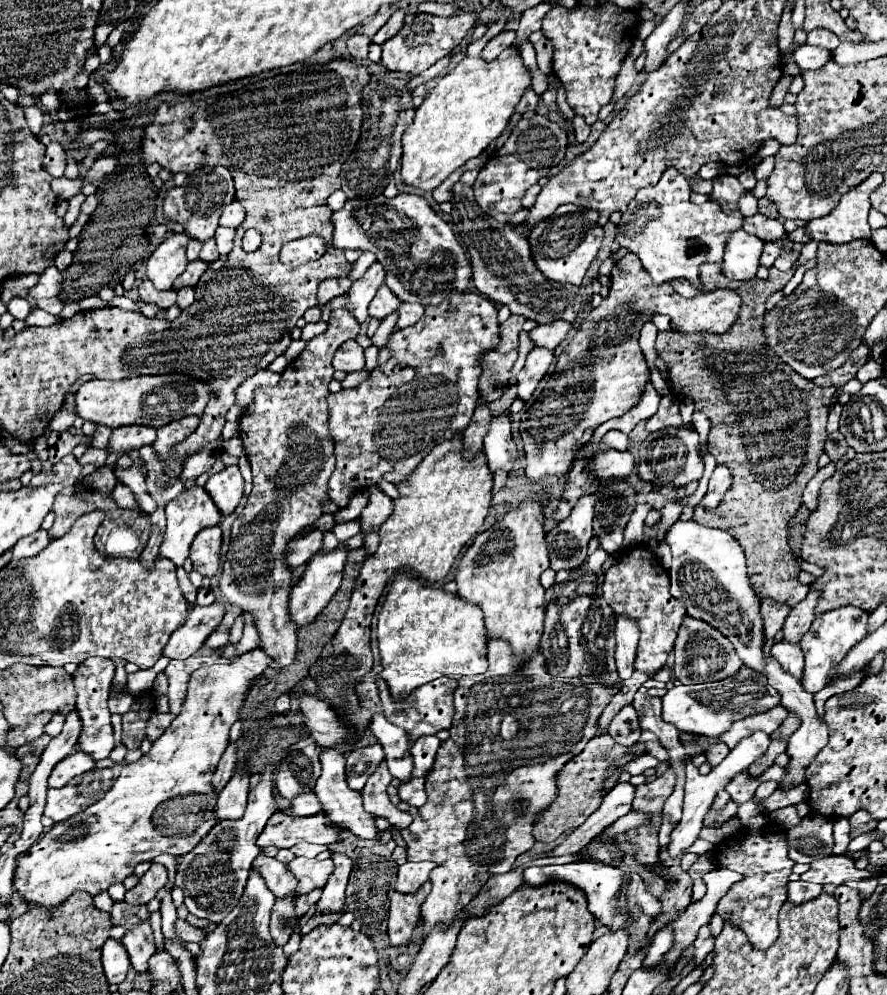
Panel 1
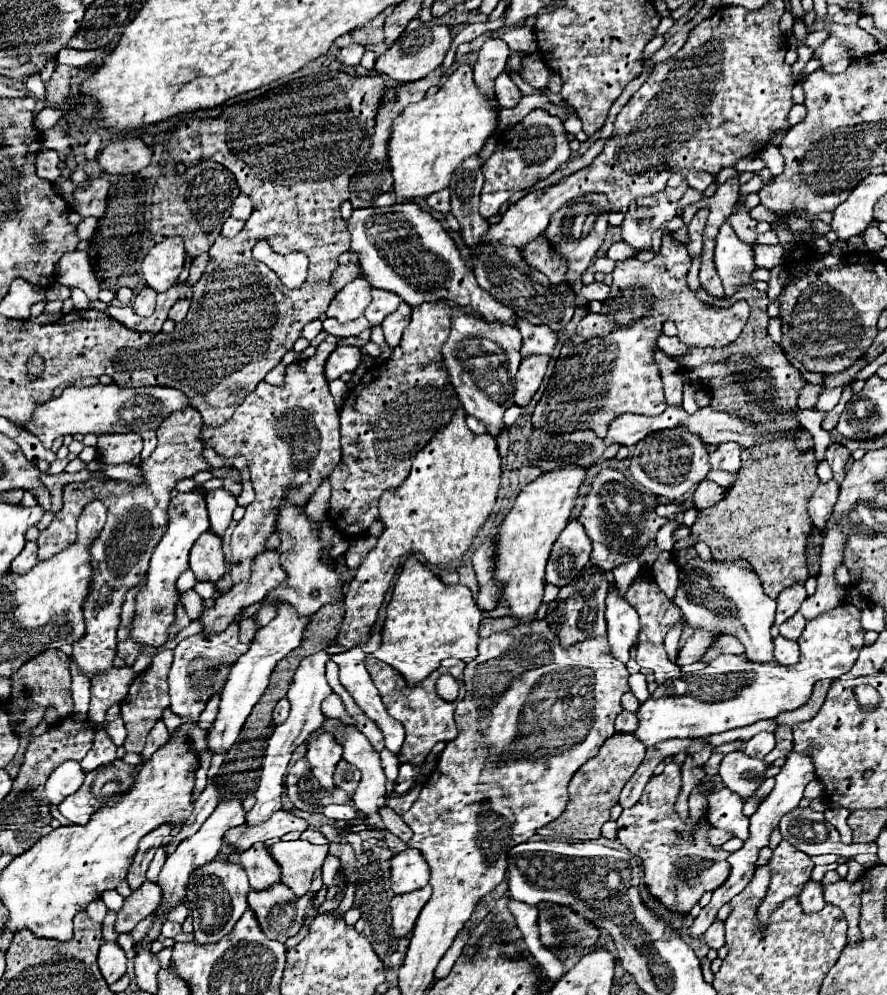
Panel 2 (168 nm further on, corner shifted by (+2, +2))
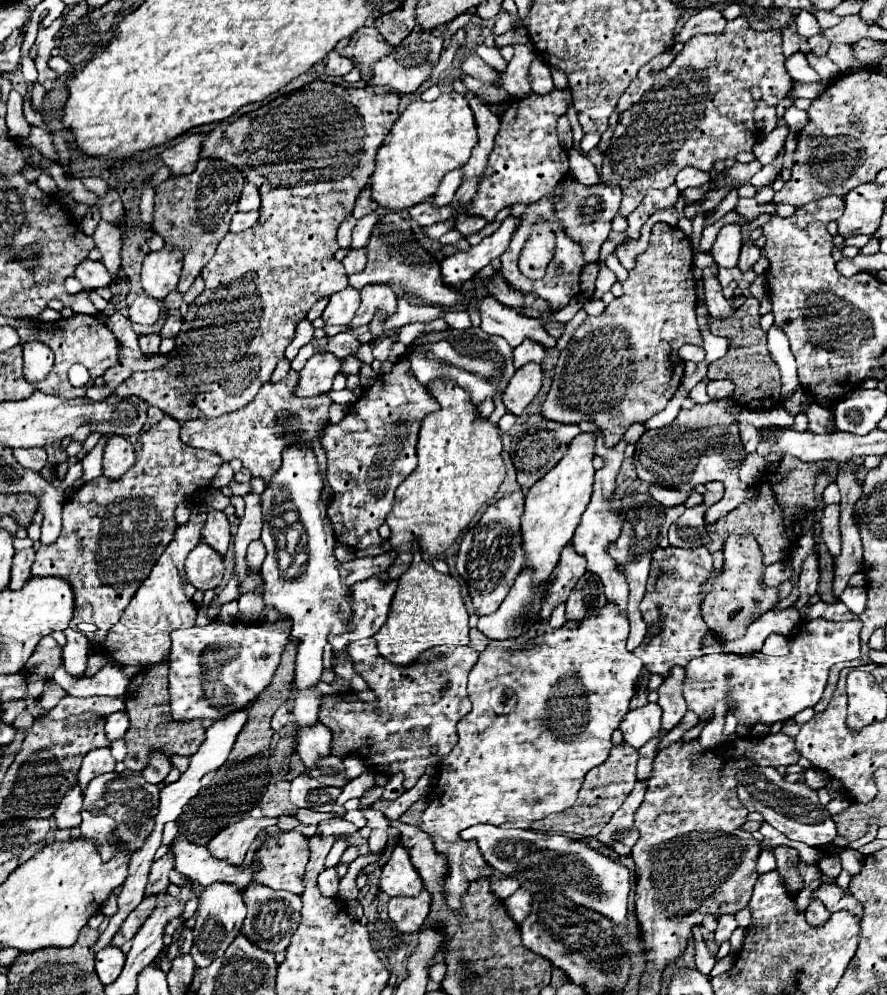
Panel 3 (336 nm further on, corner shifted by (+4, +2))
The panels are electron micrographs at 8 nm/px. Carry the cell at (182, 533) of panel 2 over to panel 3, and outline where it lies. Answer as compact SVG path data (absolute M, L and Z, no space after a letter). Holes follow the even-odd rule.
M193 507L189 523L177 527L175 539L171 541L171 545L167 545L165 553L159 557L145 583L141 583L141 587L137 589L135 597L125 609L125 615L119 619L117 625L109 629L103 649L109 653L109 659L113 663L119 663L121 667L125 665L147 667L147 665L165 663L169 661L169 653L171 653L171 637L169 637L171 631L195 625L197 605L185 595L187 575L183 569L183 561L187 553L199 543L205 517L207 513L203 507Z

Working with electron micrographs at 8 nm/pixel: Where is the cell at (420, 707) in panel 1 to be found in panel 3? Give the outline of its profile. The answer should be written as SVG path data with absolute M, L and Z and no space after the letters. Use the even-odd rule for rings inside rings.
M369 637L351 641L347 645L347 655L353 669L377 695L379 703L377 707L363 703L355 697L345 679L335 677L331 683L331 693L323 695L325 701L321 701L319 713L319 721L333 731L331 755L355 755L361 759L371 757L371 767L375 773L403 773L403 787L411 789L433 759L447 757L457 745L455 725L471 709L471 701L467 697L467 675L477 663L479 653L469 645L449 645L447 649L439 647L437 651L429 649L429 653L421 653L413 665L393 665L377 653L375 637ZM433 745L439 747L437 757L431 755Z

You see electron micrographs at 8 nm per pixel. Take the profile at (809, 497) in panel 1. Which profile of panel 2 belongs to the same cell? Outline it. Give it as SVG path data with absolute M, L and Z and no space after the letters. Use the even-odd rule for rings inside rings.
M831 479L827 483L819 483L819 487L815 489L815 493L809 501L809 513L811 513L815 527L823 529L825 521L831 515L835 501L837 501L837 495L839 495L839 485L837 485L835 479Z

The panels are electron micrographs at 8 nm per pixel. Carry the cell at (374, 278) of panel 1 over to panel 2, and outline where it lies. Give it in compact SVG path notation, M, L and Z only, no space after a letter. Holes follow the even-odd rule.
M359 275L349 285L345 285L327 307L327 317L337 319L339 323L355 321L363 317L367 305L371 303L371 285L367 285L367 279Z

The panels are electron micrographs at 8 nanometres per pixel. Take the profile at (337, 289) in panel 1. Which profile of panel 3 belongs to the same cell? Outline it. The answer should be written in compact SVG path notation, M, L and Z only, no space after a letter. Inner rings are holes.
M351 249L347 253L347 257L343 259L343 267L345 271L351 275L351 273L359 273L367 263L367 257L365 257L365 249Z

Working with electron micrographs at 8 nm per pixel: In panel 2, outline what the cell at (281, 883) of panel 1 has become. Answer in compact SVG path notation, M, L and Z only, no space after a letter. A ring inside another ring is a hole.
M255 843L243 853L233 853L229 859L247 869L251 889L267 889L267 885L281 881L279 865L275 865L275 859L263 843Z

